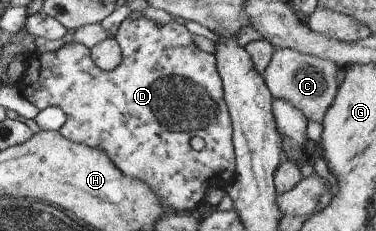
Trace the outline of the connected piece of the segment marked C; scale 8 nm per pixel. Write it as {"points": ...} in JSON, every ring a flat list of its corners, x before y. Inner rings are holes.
{"points":[[280,48,274,49,271,62,262,71,262,77,274,98,287,100,291,106,299,108,309,121,323,124,325,113,338,91,337,71,339,66,332,60,290,48]]}

